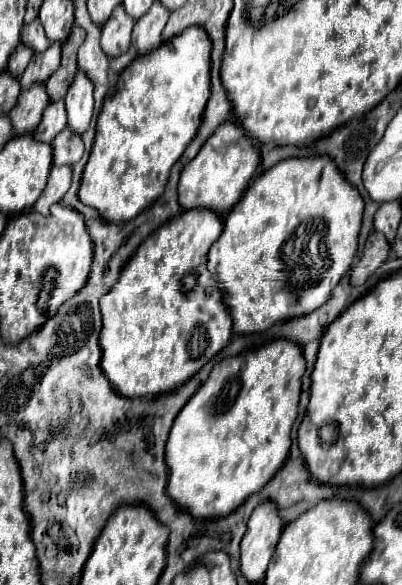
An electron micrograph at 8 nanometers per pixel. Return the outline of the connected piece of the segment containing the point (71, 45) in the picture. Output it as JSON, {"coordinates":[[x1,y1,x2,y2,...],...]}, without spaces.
{"coordinates":[[75,24,71,28,69,38,61,46,61,66,45,82,45,88,47,88,47,94,49,94,51,102,57,102,57,100,65,98,67,88,71,86,75,74,79,72,77,70,77,50,79,50,83,40,85,40,85,30]]}

